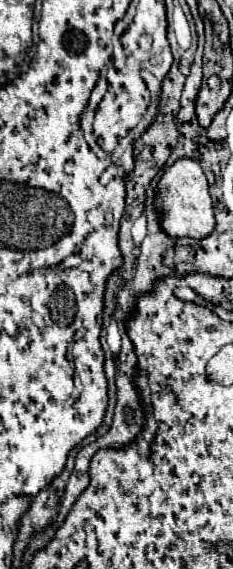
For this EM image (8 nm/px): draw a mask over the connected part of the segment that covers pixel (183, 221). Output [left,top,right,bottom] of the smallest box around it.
[156,157,214,239]

